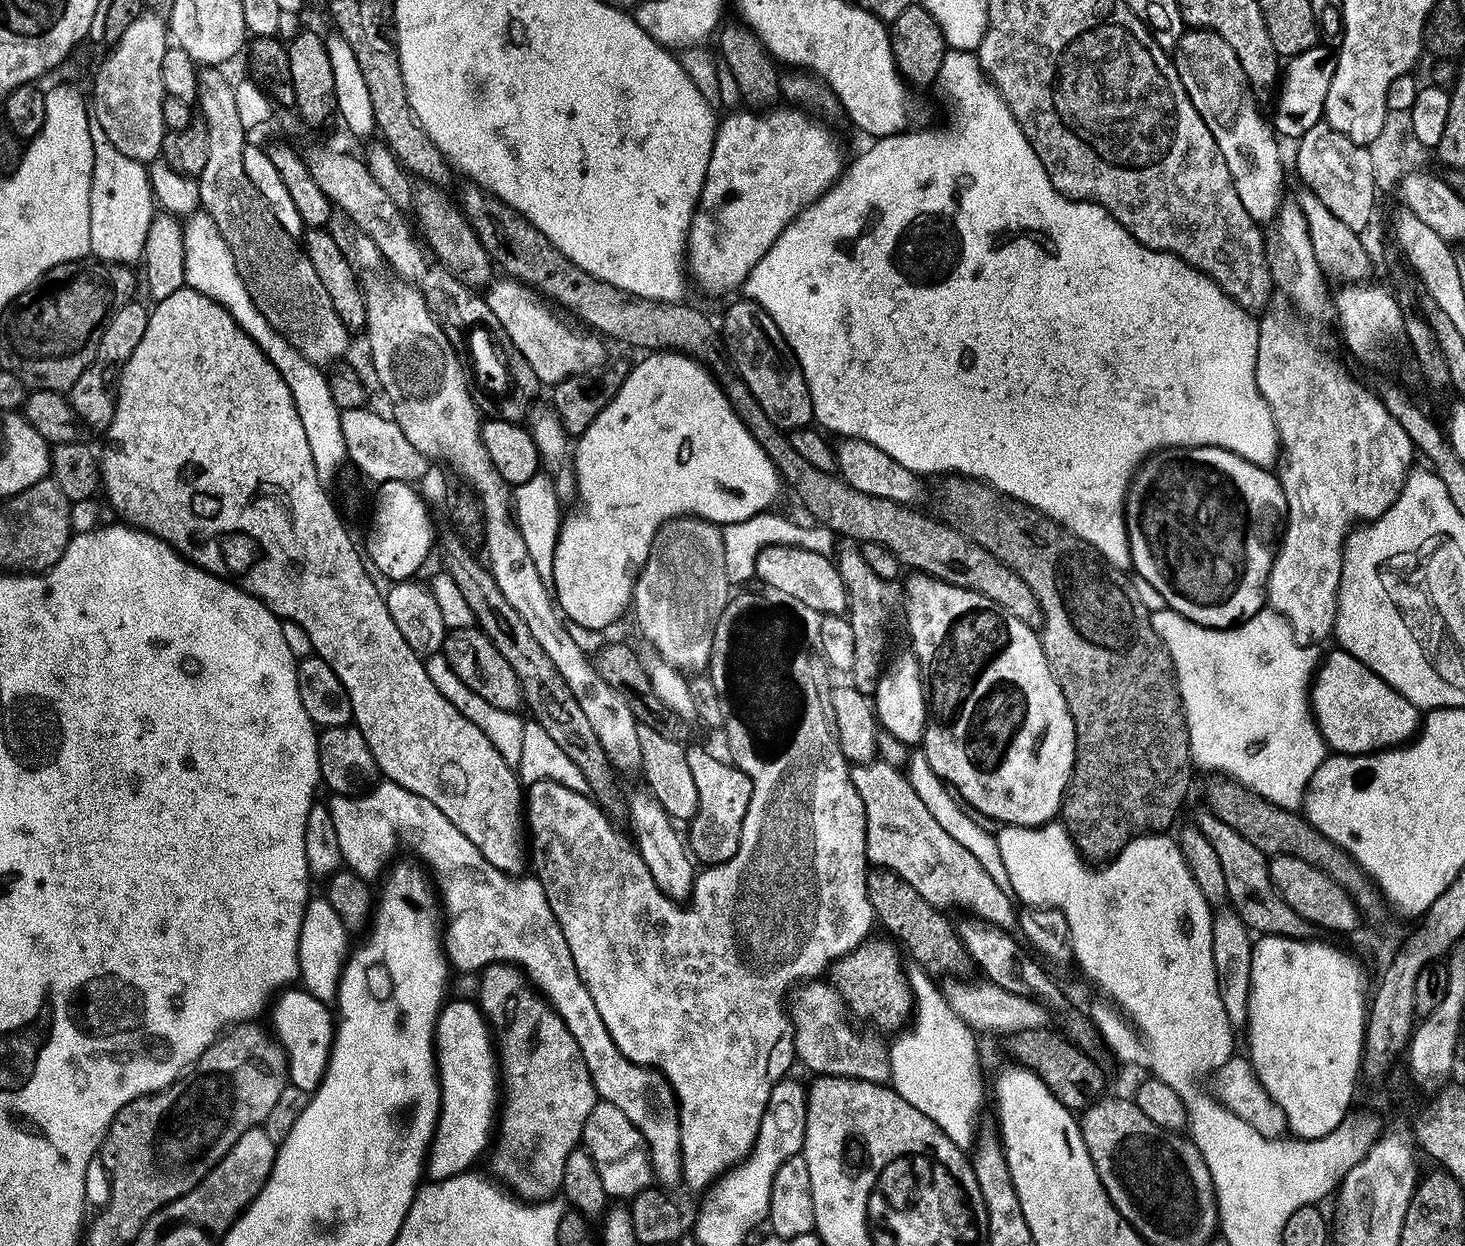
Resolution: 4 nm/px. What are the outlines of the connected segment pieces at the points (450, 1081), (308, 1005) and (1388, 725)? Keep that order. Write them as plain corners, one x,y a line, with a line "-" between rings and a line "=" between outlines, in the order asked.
455,998
449,999
445,1003
440,1019
436,1021
436,1062
440,1073
440,1117
436,1123
436,1135
432,1138
432,1147
428,1149
428,1158
426,1161
426,1176
429,1181
445,1180
446,1178
454,1178
458,1174
469,1171
473,1167
472,1164
480,1155
483,1154
494,1140
494,1125
498,1120
498,1101
502,1096
502,1080
498,1075
498,1052
494,1047
494,1036
490,1031
490,1025
484,1019
484,1013
473,1001
462,1001
=
296,986
281,991
270,1008
271,1031
288,1054
290,1084
309,1094
315,1092
322,1082
324,1071
328,1069
328,1057
332,1055
334,1016
328,1013
328,1008
325,1001
=
1335,650
1328,657
1319,661
1314,673
1314,679
1310,685
1310,703
1312,715
1316,718
1316,724
1320,733
1324,735
1324,743
1333,753
1342,756
1362,756
1365,752
1383,752
1386,748
1395,748
1408,743
1416,735
1421,723
1421,709
1415,708
1398,690
1391,688
1370,666
1358,662
1354,654
1343,650

